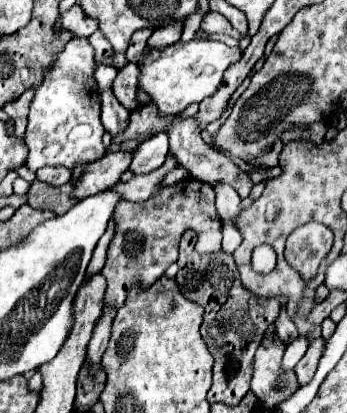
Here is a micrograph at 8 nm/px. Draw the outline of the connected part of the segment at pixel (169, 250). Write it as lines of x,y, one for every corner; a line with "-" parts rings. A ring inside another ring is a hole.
186,178
174,186
166,186
152,200
116,204
116,236
110,242
106,266
102,270
108,280
104,304
120,308
126,302
128,290
134,280
146,288
156,282
164,270
178,260
178,242
186,230
196,230
198,254
210,254
220,250
222,242
222,220
216,214
214,190
206,182

